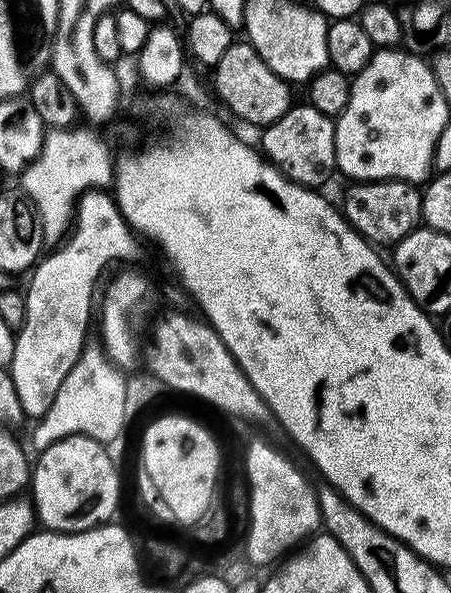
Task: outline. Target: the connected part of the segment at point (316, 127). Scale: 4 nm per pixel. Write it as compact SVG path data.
M292 105L285 113L285 117L262 128L261 135L263 135L262 154L295 183L315 189L330 171L336 170L335 119L321 113L321 109L310 105L304 107Z

